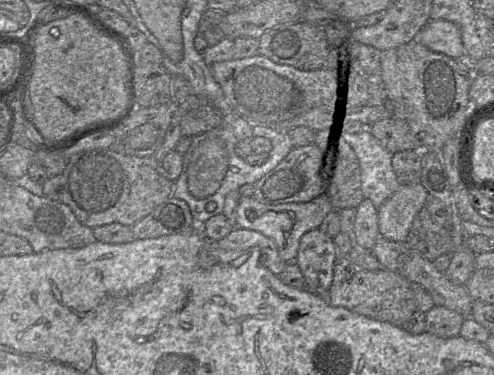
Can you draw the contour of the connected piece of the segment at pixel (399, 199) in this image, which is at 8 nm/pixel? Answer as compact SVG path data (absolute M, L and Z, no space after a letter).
M402 184L378 208L380 237L395 242L406 242L416 215L423 209L429 194L423 185Z

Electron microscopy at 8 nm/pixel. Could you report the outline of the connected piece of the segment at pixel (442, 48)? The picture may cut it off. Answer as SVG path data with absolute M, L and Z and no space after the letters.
M430 20L417 39L432 51L454 59L466 59L460 27L447 20Z

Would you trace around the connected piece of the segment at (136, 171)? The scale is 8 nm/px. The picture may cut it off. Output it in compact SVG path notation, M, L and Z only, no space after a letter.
M109 148L83 150L72 155L60 174L42 184L44 197L67 205L82 225L92 229L111 223L134 225L172 197L173 186L174 181L161 175L159 163L153 156L124 155Z

